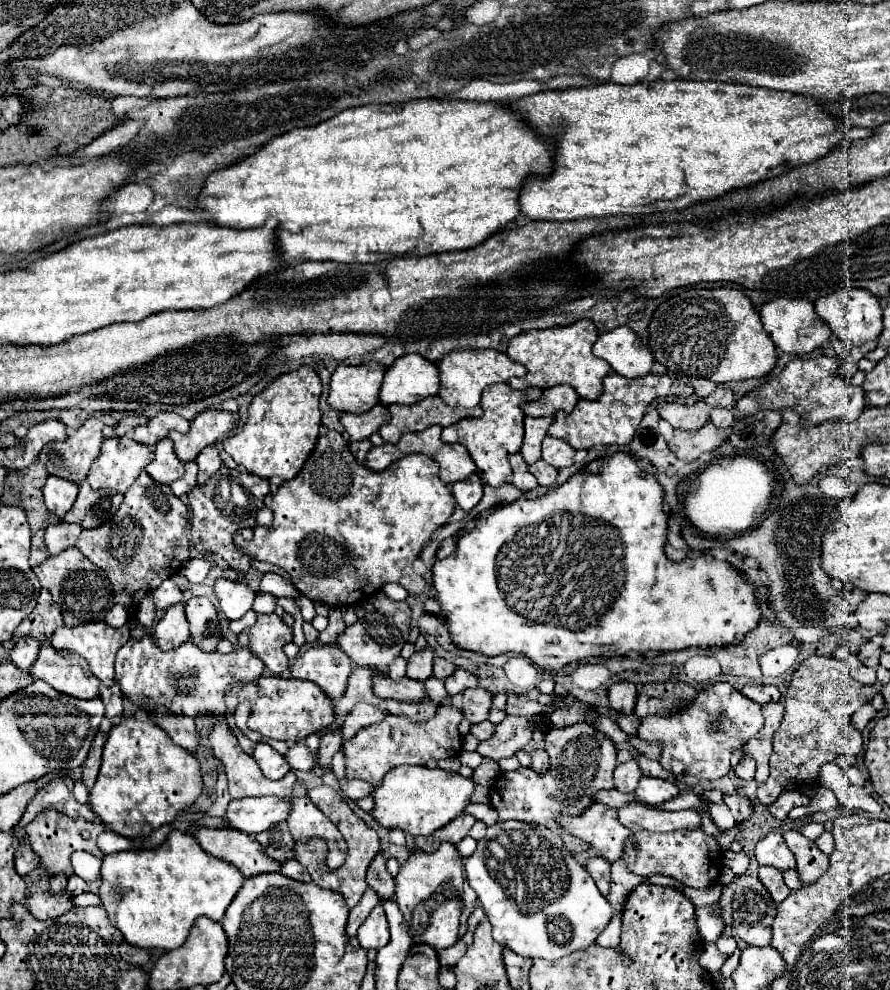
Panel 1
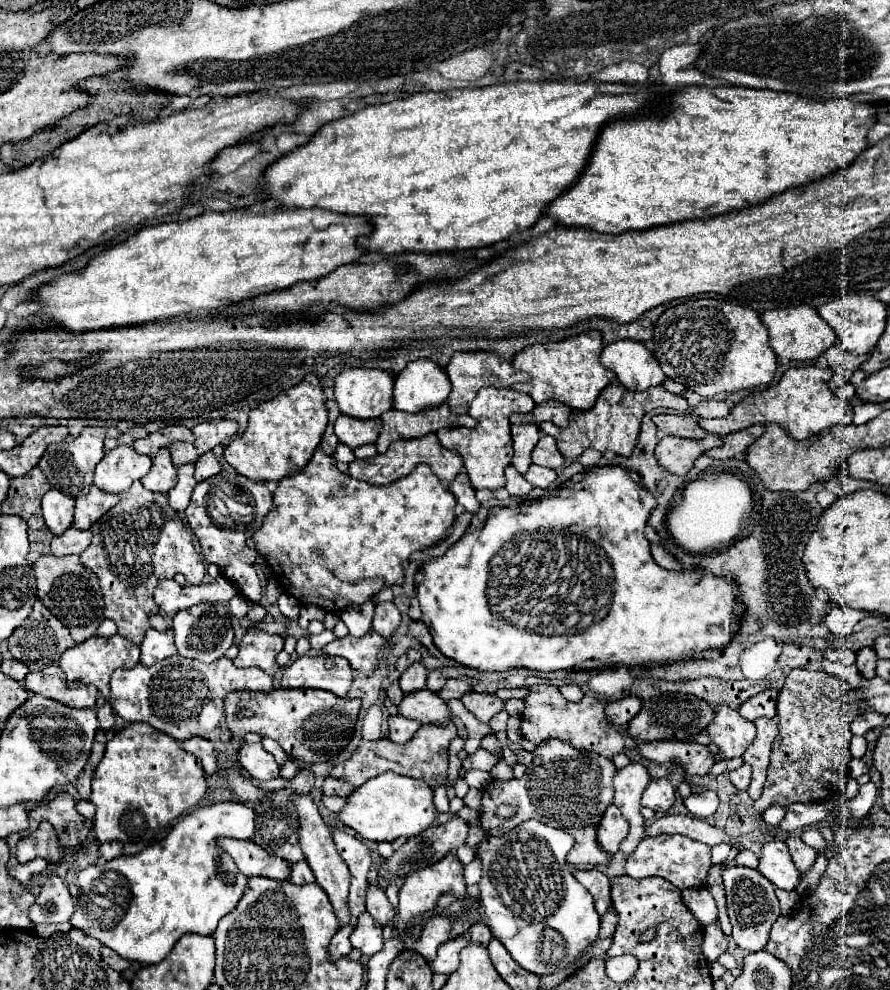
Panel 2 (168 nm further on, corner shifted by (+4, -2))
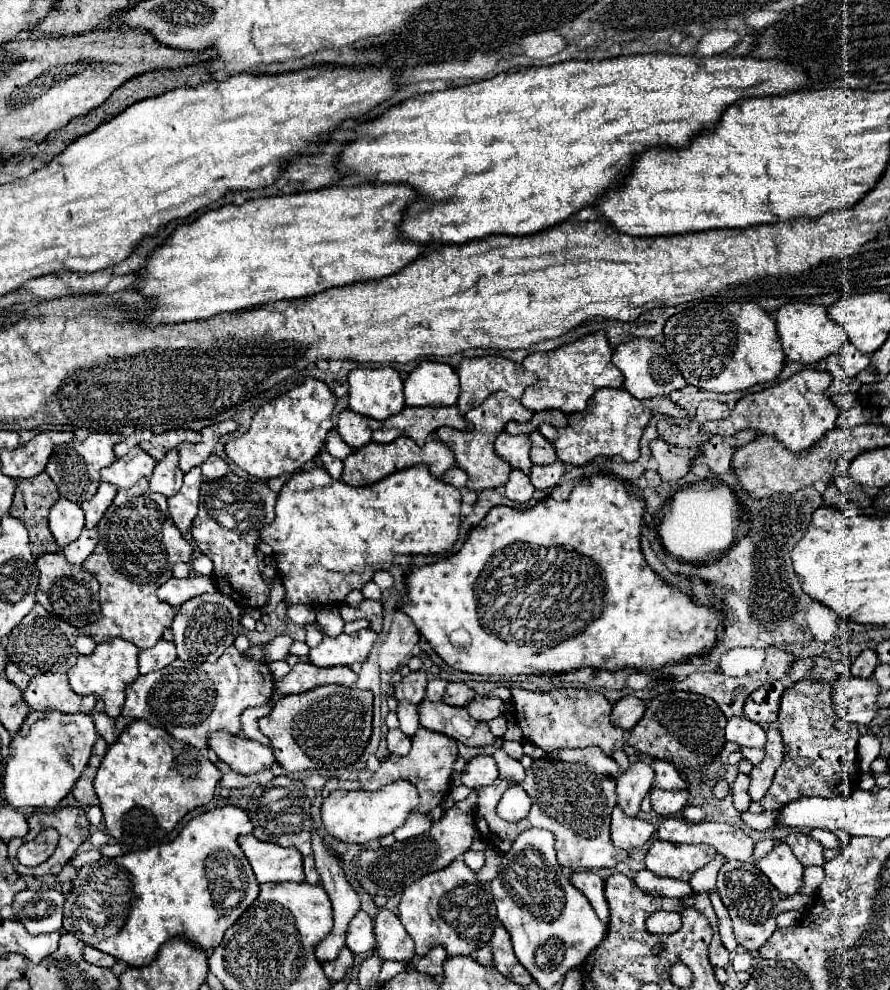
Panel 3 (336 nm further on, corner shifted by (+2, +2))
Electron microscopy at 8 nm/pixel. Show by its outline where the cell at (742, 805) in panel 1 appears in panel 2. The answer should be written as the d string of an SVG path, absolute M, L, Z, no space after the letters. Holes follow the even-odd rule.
M704 791L704 793L690 793L684 801L686 809L696 815L698 819L706 819L716 813L718 809L718 797L714 791Z

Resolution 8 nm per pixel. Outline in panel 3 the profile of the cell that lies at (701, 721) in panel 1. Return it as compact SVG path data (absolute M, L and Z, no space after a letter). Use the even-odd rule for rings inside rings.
M730 717L726 723L726 741L736 743L740 749L744 747L764 747L766 745L766 731L746 719L746 717Z

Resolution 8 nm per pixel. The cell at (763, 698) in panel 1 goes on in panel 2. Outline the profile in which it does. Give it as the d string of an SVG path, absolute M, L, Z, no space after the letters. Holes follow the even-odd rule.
M776 689L758 693L758 695L750 697L750 701L740 705L738 713L750 721L756 721L758 717L774 717L776 715L776 697L778 697Z

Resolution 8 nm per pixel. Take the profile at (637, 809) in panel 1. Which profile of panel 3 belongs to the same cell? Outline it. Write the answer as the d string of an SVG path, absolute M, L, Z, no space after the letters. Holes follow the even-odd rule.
M666 817L658 827L658 837L664 841L676 841L676 843L708 843L708 845L714 845L718 853L726 855L728 859L738 859L738 861L750 861L752 849L754 849L754 841L742 829L736 829L728 823L716 823L716 821L688 823L680 817Z

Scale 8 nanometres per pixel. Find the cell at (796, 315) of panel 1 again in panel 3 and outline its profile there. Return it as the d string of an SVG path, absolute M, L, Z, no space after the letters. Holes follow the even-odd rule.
M786 303L776 311L776 331L788 361L796 361L802 365L816 363L840 349L840 345L848 339L842 325L836 325L828 319L826 307L808 305L808 303Z

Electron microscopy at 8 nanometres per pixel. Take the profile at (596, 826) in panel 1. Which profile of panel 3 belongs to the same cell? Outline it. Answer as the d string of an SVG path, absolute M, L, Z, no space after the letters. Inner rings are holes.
M620 805L614 807L612 811L612 823L610 823L610 835L616 847L620 849L638 849L642 847L654 833L654 825L642 819L632 819L626 817L624 811L620 809Z

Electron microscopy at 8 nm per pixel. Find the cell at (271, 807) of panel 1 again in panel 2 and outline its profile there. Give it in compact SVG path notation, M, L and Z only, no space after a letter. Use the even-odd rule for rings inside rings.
M216 803L188 813L174 825L166 839L146 847L144 851L132 857L116 857L106 863L96 863L78 871L76 885L80 895L78 905L74 907L74 915L70 917L70 925L98 939L102 945L110 947L128 961L138 961L144 965L162 961L184 933L212 935L218 927L218 921L238 905L242 893L246 891L248 877L242 875L236 865L218 865L216 839L222 835L250 839L252 833L254 811L244 803Z

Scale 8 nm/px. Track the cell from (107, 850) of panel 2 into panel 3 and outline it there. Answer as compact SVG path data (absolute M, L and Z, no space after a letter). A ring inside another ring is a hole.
M90 849L90 851L84 851L84 853L78 853L70 863L74 865L74 867L82 867L82 865L86 865L86 863L92 863L92 861L98 861L102 857L102 851L98 851L98 849Z

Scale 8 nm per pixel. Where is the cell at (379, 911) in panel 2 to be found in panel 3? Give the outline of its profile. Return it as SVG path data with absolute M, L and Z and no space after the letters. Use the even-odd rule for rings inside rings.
M380 907L376 921L374 921L376 941L378 949L376 953L382 959L394 959L394 961L408 961L414 955L414 941L402 927L396 913L392 913L388 907Z

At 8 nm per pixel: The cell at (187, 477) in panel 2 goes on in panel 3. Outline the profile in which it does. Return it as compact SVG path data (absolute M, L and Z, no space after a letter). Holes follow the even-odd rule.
M192 467L184 475L184 485L182 489L168 499L170 515L176 523L176 527L186 533L192 525L192 519L198 513L198 501L200 501L200 467Z

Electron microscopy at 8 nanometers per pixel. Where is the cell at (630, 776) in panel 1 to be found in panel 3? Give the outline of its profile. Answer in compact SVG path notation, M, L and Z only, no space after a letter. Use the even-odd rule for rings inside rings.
M644 761L632 763L616 781L616 791L618 791L618 803L622 811L630 817L634 817L640 811L640 803L644 795L652 789L652 779L654 779L654 769L652 765Z

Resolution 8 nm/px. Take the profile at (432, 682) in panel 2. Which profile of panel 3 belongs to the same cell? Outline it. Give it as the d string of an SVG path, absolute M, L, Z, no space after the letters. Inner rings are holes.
M430 679L428 681L428 689L426 689L426 699L430 701L440 701L442 695L444 695L444 689L446 689L446 681L444 679Z

